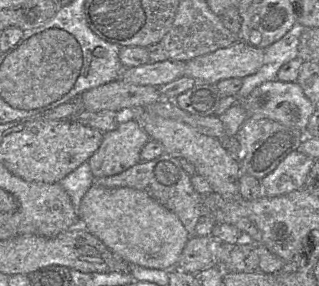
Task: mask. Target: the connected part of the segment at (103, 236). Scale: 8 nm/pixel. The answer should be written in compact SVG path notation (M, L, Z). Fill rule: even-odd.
M93 184L81 200L79 223L129 265L148 269L176 268L189 235L176 214L143 191Z

